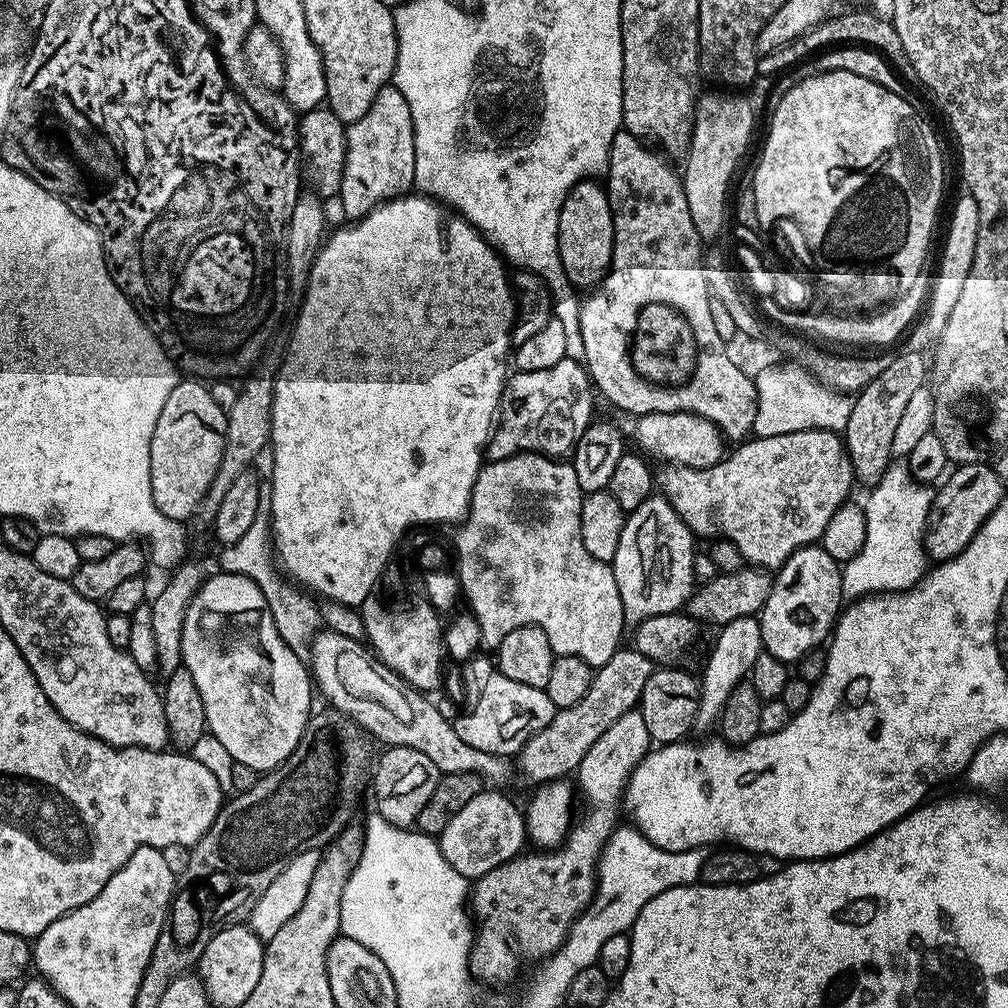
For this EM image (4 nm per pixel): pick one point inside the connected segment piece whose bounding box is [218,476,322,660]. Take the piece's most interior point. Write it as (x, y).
(297, 617)

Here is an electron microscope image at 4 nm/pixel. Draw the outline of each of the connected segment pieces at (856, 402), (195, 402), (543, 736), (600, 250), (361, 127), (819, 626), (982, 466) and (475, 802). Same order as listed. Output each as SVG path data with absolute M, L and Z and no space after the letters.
M904 352L901 356L893 355L890 366L886 366L886 370L882 370L882 374L878 374L878 378L874 378L874 382L867 384L853 399L851 408L846 412L848 425L845 426L844 432L842 428L842 439L852 463L852 475L859 483L861 480L862 483L868 484L867 486L875 486L887 477L888 469L894 460L892 443L898 430L898 421L901 420L906 405L910 403L910 398L914 398L914 394L919 388L925 387L925 384L923 358L916 352Z
M196 378L177 379L166 406L162 406L162 414L158 414L154 438L150 438L152 497L166 518L184 522L187 516L197 515L210 482L214 482L214 474L218 474L227 425L227 411L214 402L207 383Z
M635 647L617 648L610 662L593 671L586 698L582 698L582 702L574 702L574 706L556 711L552 721L524 743L518 753L519 775L521 772L536 786L571 777L582 758L586 758L586 750L590 750L590 746L594 746L594 742L598 742L598 738L602 738L602 734L606 734L606 730L610 730L622 714L633 711L639 705L642 686L646 686L646 678L650 678L653 670L654 661L636 651Z
M595 179L580 180L562 202L558 218L558 250L564 267L564 278L576 288L592 290L612 267L614 218L603 183Z
M395 86L381 90L370 110L366 110L358 122L347 125L347 130L346 166L338 201L341 210L349 216L347 219L355 222L379 204L413 191L414 122L410 118L410 106L406 106L406 98L402 98L402 90Z
M819 543L808 544L804 548L794 550L794 554L790 554L790 558L786 558L786 562L775 573L770 598L766 598L766 606L758 614L764 643L763 651L769 652L783 664L792 666L805 654L813 652L829 639L842 611L840 600L845 599L840 577L841 571L841 565Z
M991 463L961 464L953 467L943 483L935 489L932 509L928 515L928 527L924 534L924 551L936 562L962 554L962 550L970 546L978 530L988 521L990 514L994 514L1005 496L1006 490Z
M482 790L474 798L470 798L470 802L466 802L466 806L462 806L462 810L458 810L458 814L454 814L454 818L450 818L450 822L446 822L446 826L440 831L438 843L446 862L450 862L450 866L454 866L454 870L458 870L458 874L465 876L469 882L479 880L490 870L521 855L523 848L520 847L526 844L525 813L521 805L519 808L510 797L504 795L508 794L500 790Z

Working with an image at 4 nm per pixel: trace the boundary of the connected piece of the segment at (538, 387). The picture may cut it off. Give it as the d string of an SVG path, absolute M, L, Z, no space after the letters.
M572 359L557 362L550 370L516 370L504 381L498 423L486 449L489 461L505 460L519 452L540 452L553 458L564 458L571 453L594 420L594 385L583 363Z

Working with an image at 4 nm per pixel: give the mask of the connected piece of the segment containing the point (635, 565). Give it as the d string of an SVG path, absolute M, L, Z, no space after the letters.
M654 494L646 502L642 502L642 506L638 506L638 510L627 513L624 521L624 529L622 530L622 538L618 538L618 554L614 554L611 562L611 570L614 578L618 582L618 594L622 598L622 606L624 607L624 623L628 626L635 626L641 624L646 618L654 618L658 614L670 614L671 612L679 612L688 603L688 597L694 591L694 581L696 575L694 574L694 558L698 554L698 548L695 548L694 537L690 529L686 526L686 522L682 520L679 514L674 510L674 506L663 495Z

